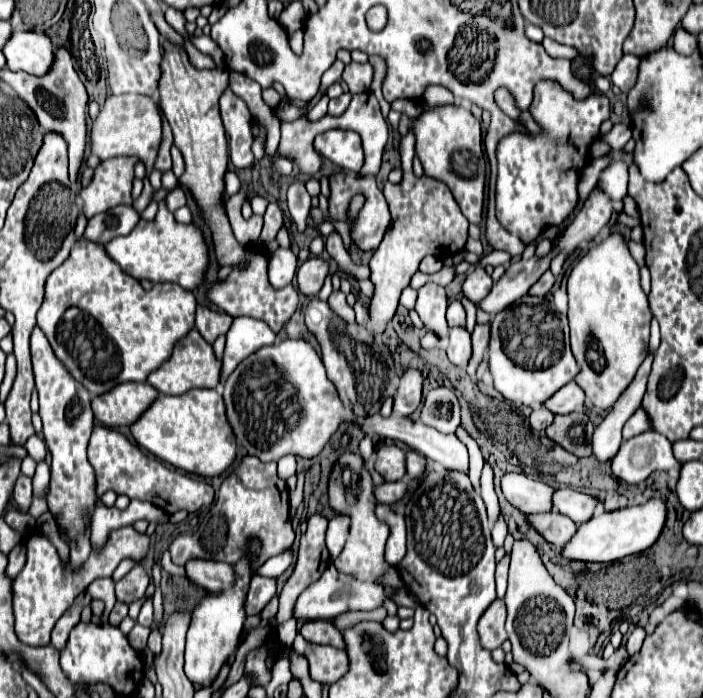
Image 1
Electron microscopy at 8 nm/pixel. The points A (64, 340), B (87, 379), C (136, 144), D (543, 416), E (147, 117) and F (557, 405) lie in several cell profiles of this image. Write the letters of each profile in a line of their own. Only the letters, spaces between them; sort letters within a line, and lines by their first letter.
A B
C E
D
F

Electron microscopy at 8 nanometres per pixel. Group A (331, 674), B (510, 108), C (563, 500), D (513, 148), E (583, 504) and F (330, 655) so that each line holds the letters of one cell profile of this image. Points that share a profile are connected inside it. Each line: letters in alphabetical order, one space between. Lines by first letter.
A F
B
C E
D

